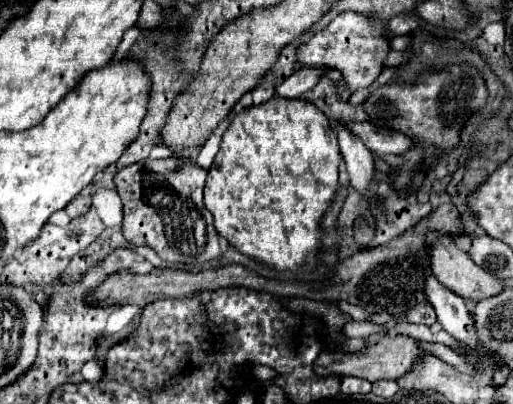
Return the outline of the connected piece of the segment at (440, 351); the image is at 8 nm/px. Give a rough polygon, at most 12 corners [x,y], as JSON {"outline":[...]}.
{"outline":[[424,341],[418,346],[470,375],[474,369],[448,346]]}

